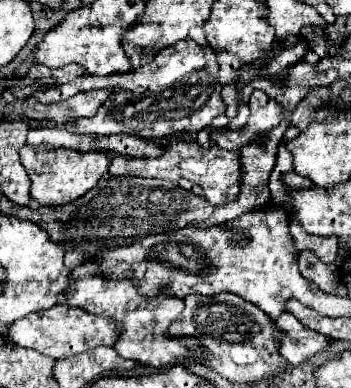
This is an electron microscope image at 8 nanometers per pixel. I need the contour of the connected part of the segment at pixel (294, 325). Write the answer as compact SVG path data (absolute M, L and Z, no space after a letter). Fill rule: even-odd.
M291 313L279 315L275 325L279 325L279 329L287 333L287 337L283 337L283 357L287 357L291 365L307 363L313 355L321 353L331 345L329 337L305 327Z

